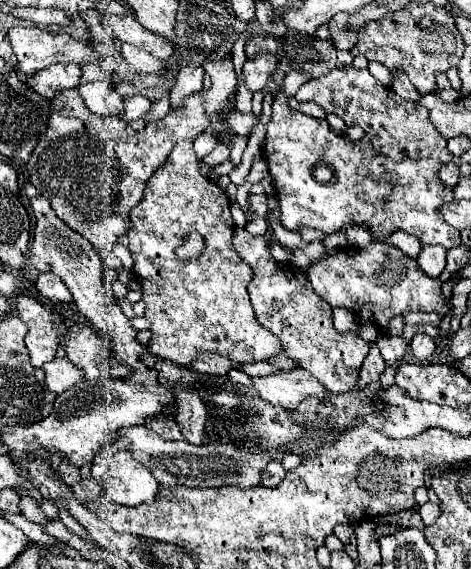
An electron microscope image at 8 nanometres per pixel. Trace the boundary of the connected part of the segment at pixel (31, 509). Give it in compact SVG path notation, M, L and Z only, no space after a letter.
M21 497L19 501L19 509L21 509L21 515L25 515L25 519L29 519L31 523L39 523L39 525L47 525L51 519L45 517L41 511L39 511L39 505L35 499L31 497Z

